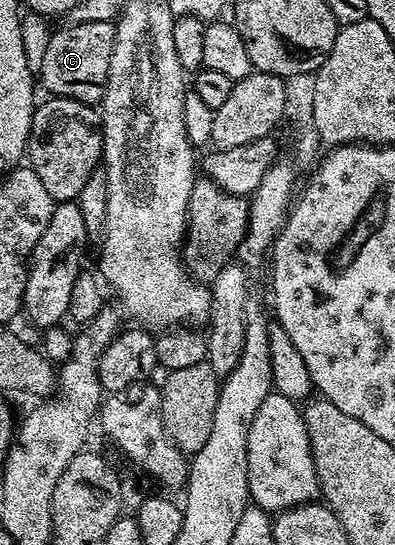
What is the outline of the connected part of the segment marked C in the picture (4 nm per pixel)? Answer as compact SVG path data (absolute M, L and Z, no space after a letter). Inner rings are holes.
M70 23L53 32L48 41L48 54L44 65L36 73L40 87L51 96L59 99L75 99L91 105L101 104L108 73L112 65L115 24L109 23Z

